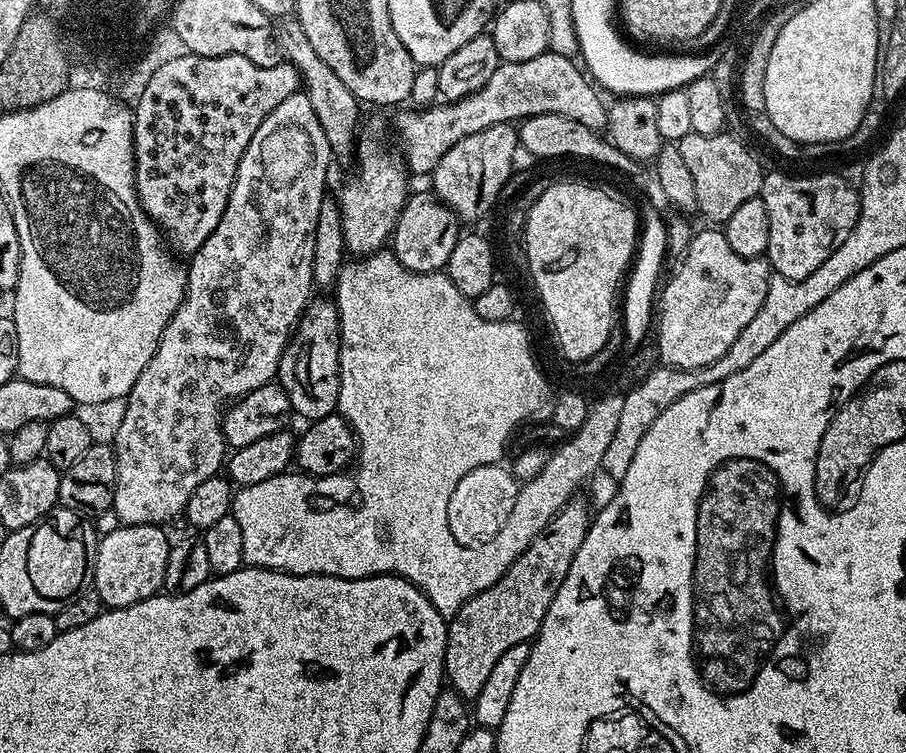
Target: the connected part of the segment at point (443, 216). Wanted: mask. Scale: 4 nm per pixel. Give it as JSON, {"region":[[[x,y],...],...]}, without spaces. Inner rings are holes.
{"region":[[[431,191],[409,195],[408,201],[400,212],[396,229],[390,237],[391,251],[396,253],[398,262],[411,272],[439,272],[450,258],[456,240],[462,234],[458,217],[443,201],[436,198]]]}

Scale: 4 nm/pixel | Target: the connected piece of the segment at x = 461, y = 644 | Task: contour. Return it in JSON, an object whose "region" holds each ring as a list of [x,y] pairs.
{"region":[[[580,498],[569,500],[568,505],[544,527],[543,532],[536,535],[534,542],[526,546],[524,553],[509,566],[506,574],[494,582],[494,586],[470,597],[456,611],[456,615],[447,621],[448,645],[444,655],[444,674],[451,691],[456,692],[465,702],[478,698],[490,670],[494,670],[498,658],[502,658],[510,646],[527,644],[535,637],[541,622],[546,618],[546,610],[550,610],[550,602],[554,602],[554,594],[558,594],[558,586],[562,586],[574,562],[574,554],[578,554],[578,546],[582,546],[582,538],[586,538],[589,523],[590,511],[587,506]]]}

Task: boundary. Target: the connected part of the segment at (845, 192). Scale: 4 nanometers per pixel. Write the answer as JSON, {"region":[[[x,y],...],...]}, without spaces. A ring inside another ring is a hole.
{"region":[[[769,171],[760,187],[759,199],[763,200],[770,218],[766,259],[775,275],[791,280],[814,274],[814,270],[850,238],[860,217],[859,191],[832,172],[791,180],[784,172]]]}

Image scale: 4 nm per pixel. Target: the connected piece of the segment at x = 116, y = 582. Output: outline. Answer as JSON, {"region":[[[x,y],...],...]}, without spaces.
{"region":[[[126,524],[99,537],[92,579],[101,605],[125,608],[155,596],[163,589],[170,547],[170,539],[164,531],[163,527],[154,524]]]}

